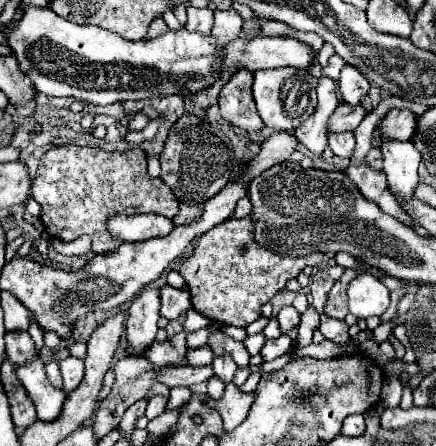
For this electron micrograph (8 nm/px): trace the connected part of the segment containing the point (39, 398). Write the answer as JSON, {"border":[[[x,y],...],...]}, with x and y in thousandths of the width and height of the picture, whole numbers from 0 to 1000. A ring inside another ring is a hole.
{"border":[[[78,807],[78,812],[64,812],[60,821],[41,821],[37,839],[83,910],[87,942],[96,946],[133,942],[142,928],[142,910],[151,901],[151,879],[138,870],[124,870],[110,857],[101,839],[101,812]]]}

